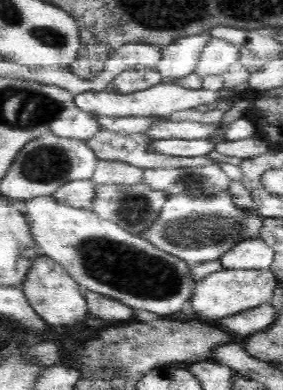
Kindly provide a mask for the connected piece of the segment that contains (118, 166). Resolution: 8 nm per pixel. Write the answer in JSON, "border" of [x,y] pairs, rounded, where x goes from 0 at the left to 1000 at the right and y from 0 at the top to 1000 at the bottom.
{"border":[[[353,408],[325,454],[332,472],[445,472],[473,474],[509,464],[502,431],[424,413],[367,413]]]}

